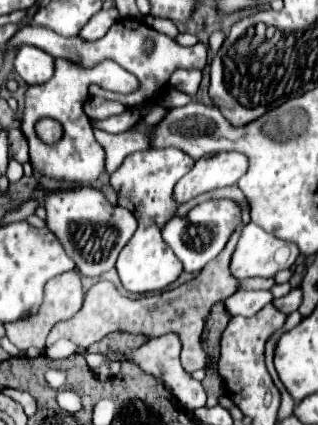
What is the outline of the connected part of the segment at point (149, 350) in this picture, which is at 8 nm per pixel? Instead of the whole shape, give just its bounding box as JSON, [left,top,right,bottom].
[128,333,206,409]

